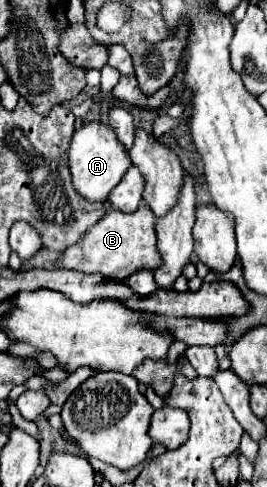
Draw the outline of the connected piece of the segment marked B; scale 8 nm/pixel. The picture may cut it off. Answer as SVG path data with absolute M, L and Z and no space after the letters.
M148 205L138 207L134 213L122 213L118 209L110 209L104 217L92 225L86 235L82 235L80 243L74 243L56 259L62 269L76 269L82 273L100 273L106 279L124 281L128 275L140 269L154 269L160 265L160 255L156 249L156 233L154 233L154 217Z

